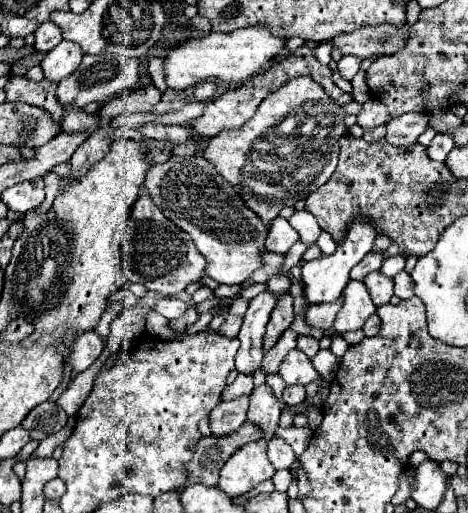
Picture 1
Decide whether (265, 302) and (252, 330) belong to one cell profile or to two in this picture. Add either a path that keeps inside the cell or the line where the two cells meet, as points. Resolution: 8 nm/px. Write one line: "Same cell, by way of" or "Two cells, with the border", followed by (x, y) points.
Same cell, by way of (261, 313)

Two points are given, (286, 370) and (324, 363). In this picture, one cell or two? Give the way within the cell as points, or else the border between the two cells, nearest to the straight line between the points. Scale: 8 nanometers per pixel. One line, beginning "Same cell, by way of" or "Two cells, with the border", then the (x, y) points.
Two cells, with the border (311, 358), (317, 373), (330, 382)

